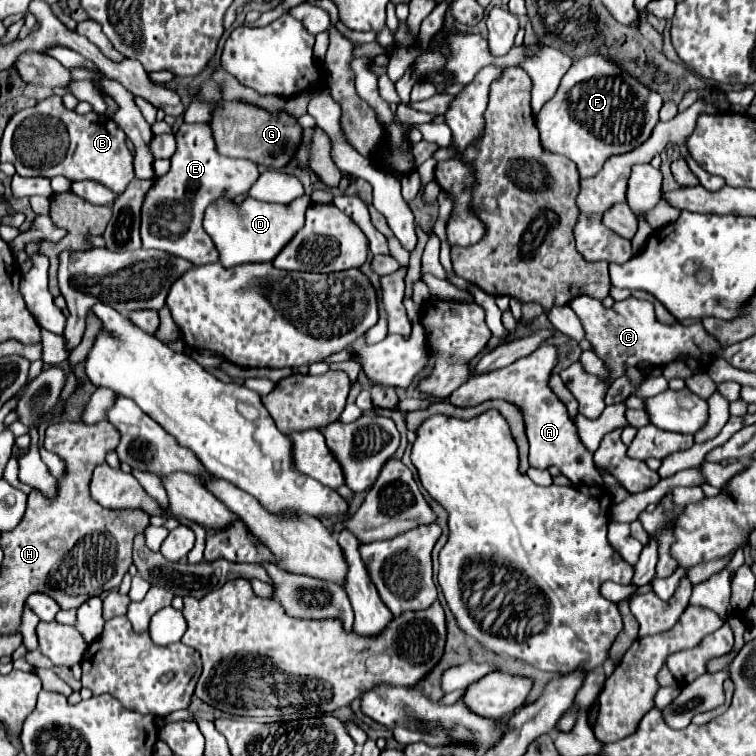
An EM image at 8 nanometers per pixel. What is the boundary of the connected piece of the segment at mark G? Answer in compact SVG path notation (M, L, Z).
M207 79L199 91L197 97L203 101L213 99L215 109L211 113L209 127L213 131L213 139L217 145L217 151L225 157L233 159L247 159L255 165L271 171L283 171L285 165L293 159L299 143L303 127L295 117L291 117L287 111L267 111L257 105L245 103L245 101L225 101L221 95L221 83L215 79Z

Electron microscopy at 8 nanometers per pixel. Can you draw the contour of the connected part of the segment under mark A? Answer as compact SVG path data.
M541 345L535 353L521 357L503 369L495 369L479 375L473 373L459 389L451 393L449 401L457 407L473 407L487 399L503 399L519 405L525 413L525 423L527 423L527 437L531 445L529 449L531 467L547 469L555 465L575 485L603 485L603 477L593 465L593 453L589 453L587 447L581 443L577 427L573 425L565 405L547 387L555 363L557 363L557 349L553 345Z

